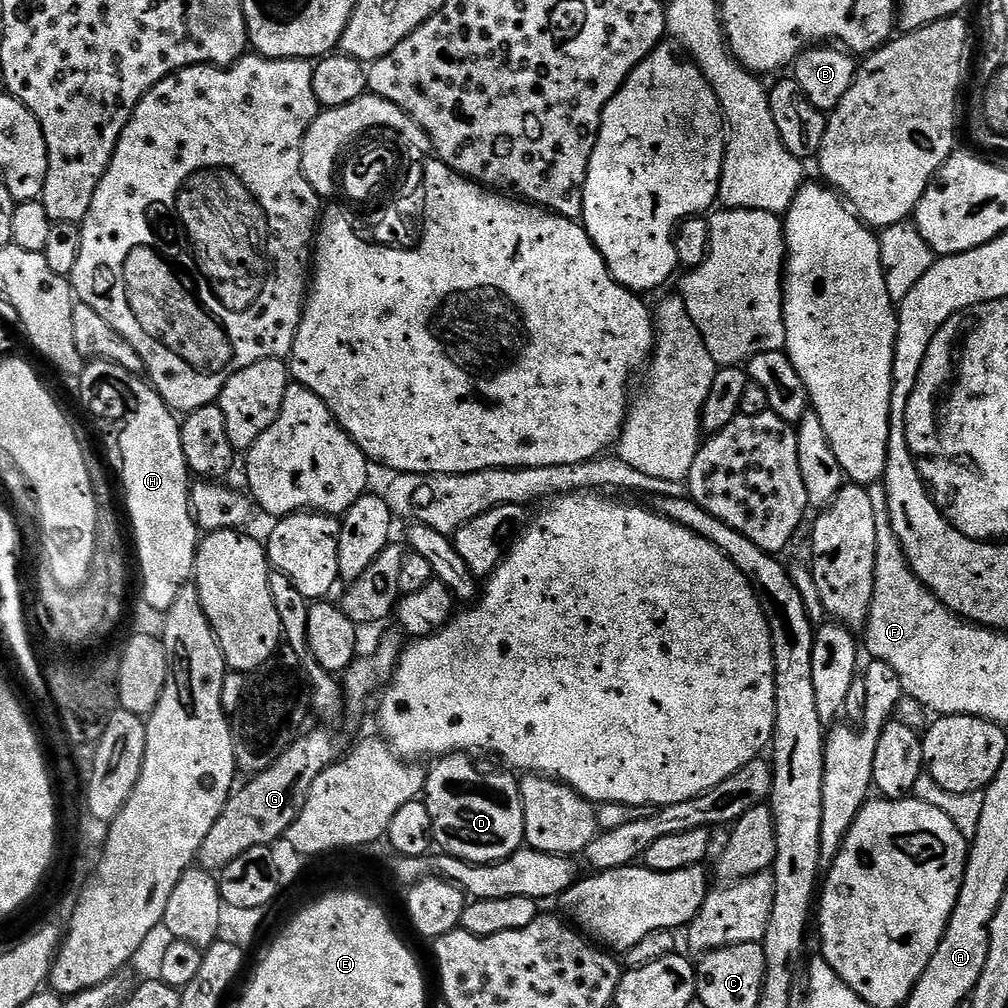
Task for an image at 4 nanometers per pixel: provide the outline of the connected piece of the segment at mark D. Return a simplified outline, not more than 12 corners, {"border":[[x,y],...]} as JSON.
{"border":[[468,754],[426,772],[437,849],[471,864],[524,844],[517,777]]}

